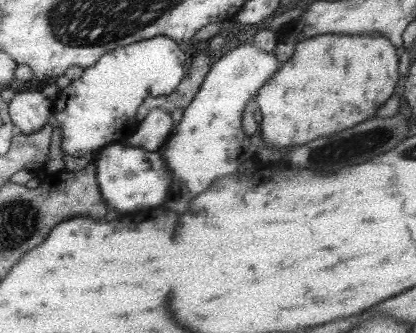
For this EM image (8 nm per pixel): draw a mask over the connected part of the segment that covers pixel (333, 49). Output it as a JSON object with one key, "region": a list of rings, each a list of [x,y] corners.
{"region":[[[379,33],[370,35],[328,34],[316,35],[297,42],[290,60],[282,63],[273,78],[264,83],[256,96],[258,110],[262,116],[259,123],[260,136],[272,150],[289,150],[291,147],[310,143],[312,140],[342,132],[346,128],[356,126],[358,122],[376,114],[376,110],[392,96],[394,86],[398,82],[398,58],[394,45],[390,46],[387,37]]]}

